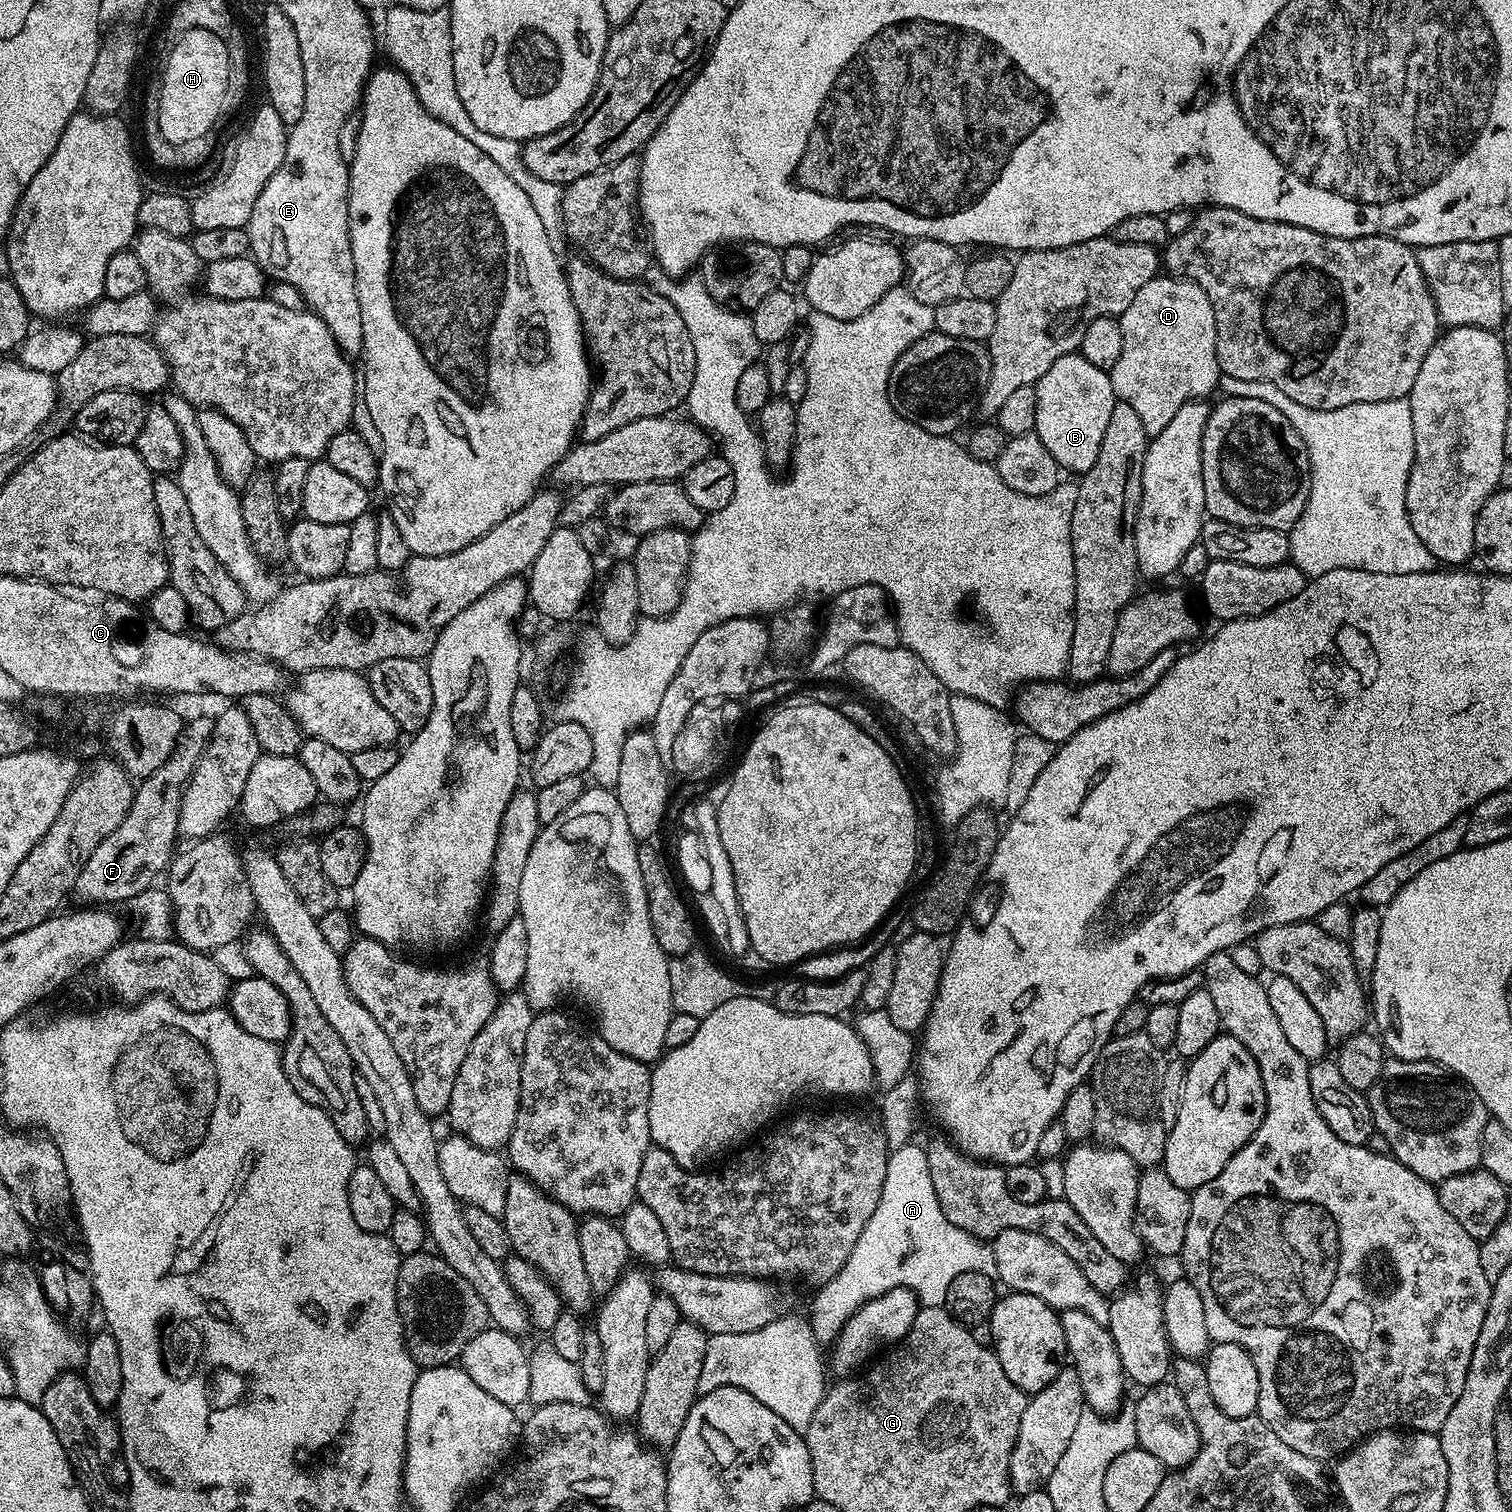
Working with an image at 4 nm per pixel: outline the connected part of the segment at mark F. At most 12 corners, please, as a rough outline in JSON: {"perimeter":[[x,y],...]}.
{"perimeter":[[185,723],[74,889],[129,902],[174,859],[184,788],[212,733]]}

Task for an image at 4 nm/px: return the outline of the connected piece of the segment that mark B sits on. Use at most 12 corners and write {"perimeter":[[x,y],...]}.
{"perimeter":[[1079,351],[1034,387],[1034,431],[1065,473],[1098,459],[1117,402]]}

